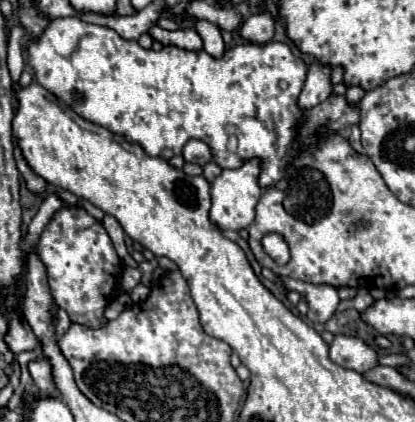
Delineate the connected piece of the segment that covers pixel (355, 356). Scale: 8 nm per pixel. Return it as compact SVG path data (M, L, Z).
M335 336L331 344L331 360L343 368L355 370L355 372L369 372L373 370L377 362L377 348L367 344L361 338L355 336Z

